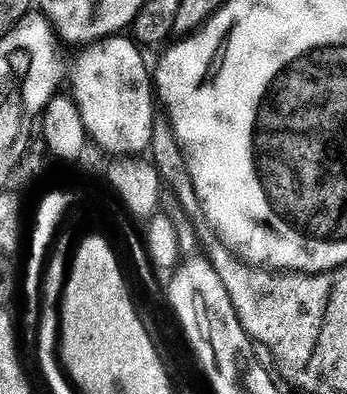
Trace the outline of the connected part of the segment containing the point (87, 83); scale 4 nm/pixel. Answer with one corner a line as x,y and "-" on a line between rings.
128,37
101,39
81,50
72,71
70,95
93,144
113,151
116,157
136,157
152,146
154,87
141,48
124,38

